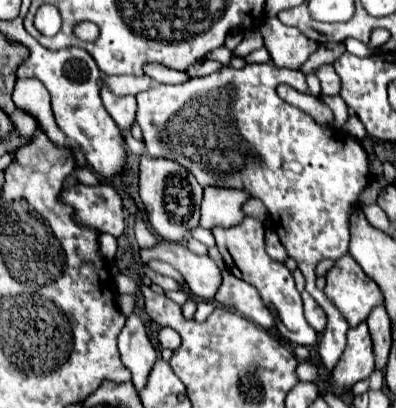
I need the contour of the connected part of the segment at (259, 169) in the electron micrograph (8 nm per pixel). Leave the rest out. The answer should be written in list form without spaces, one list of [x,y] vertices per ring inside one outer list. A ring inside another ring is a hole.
[[[271,62],[247,64],[241,70],[223,66],[209,76],[193,78],[177,86],[155,84],[151,90],[137,94],[137,122],[143,130],[143,140],[151,156],[177,160],[193,172],[203,186],[241,188],[267,206],[273,224],[277,224],[275,232],[279,234],[281,244],[287,254],[297,260],[299,270],[307,280],[307,292],[327,314],[327,328],[319,340],[319,356],[325,370],[333,372],[343,354],[349,324],[343,314],[339,314],[335,304],[321,290],[317,290],[315,266],[323,258],[341,258],[349,252],[349,216],[353,208],[359,206],[361,192],[369,186],[369,156],[357,138],[351,140],[351,136],[343,130],[319,126],[309,114],[283,102],[275,92],[281,82],[303,92],[309,90],[303,72],[291,72],[289,68],[279,68]]]

